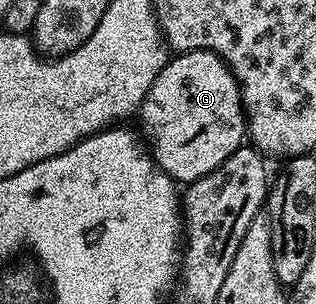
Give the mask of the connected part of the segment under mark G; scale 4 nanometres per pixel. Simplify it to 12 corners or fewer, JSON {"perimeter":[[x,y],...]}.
{"perimeter":[[207,49],[171,56],[136,117],[176,183],[248,137],[242,88]]}

